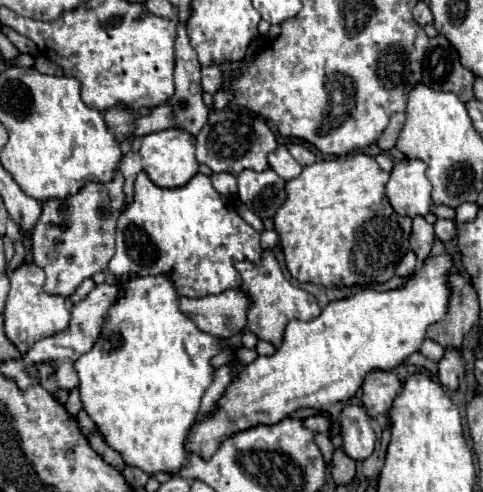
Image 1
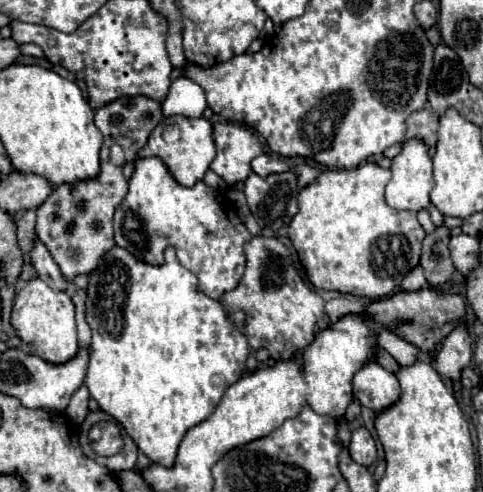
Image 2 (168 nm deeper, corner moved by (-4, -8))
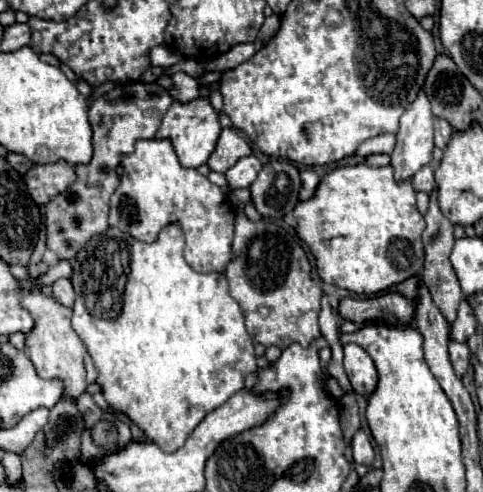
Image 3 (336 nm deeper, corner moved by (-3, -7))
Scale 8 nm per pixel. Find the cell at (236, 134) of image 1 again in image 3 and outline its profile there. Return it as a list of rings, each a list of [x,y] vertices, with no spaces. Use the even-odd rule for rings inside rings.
[[[222,129],[216,149],[208,159],[208,167],[218,173],[226,173],[234,163],[246,155],[250,155],[250,145],[244,137],[240,137],[234,129]]]

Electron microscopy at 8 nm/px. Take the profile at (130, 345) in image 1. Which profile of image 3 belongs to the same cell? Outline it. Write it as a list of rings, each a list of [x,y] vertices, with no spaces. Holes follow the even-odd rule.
[[[174,223],[170,227],[164,227],[160,231],[160,237],[156,243],[142,243],[136,239],[130,239],[130,235],[122,235],[122,231],[110,227],[106,233],[90,239],[90,243],[86,243],[86,247],[78,253],[78,259],[72,261],[74,267],[74,275],[72,275],[72,285],[76,291],[76,301],[74,301],[74,315],[72,315],[72,329],[78,333],[78,337],[82,339],[82,343],[86,345],[94,367],[98,371],[98,387],[102,389],[108,407],[124,413],[132,419],[132,423],[144,431],[144,435],[148,437],[148,441],[156,443],[162,451],[166,453],[174,453],[176,449],[180,449],[186,441],[186,437],[190,435],[190,431],[194,431],[194,427],[214,409],[218,409],[232,393],[236,393],[238,389],[244,387],[244,377],[252,371],[256,371],[256,355],[254,355],[254,343],[250,343],[250,337],[246,333],[244,327],[244,311],[240,307],[240,303],[230,297],[228,293],[228,283],[224,275],[210,275],[210,273],[198,273],[194,271],[186,261],[184,261],[184,235],[180,231],[180,227],[174,227]]]

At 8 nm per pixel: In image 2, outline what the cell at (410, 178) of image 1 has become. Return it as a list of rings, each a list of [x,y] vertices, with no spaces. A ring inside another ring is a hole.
[[[407,138],[401,142],[401,152],[393,158],[391,164],[393,178],[385,188],[385,198],[391,208],[397,210],[423,210],[429,206],[429,192],[433,188],[433,162],[429,156],[429,146],[419,138]]]

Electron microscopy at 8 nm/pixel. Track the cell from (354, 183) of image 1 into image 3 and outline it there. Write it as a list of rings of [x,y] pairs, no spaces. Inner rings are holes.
[[[360,163],[352,167],[336,167],[322,177],[310,199],[296,205],[294,217],[298,219],[298,237],[310,247],[310,253],[316,259],[318,277],[330,285],[360,295],[376,295],[422,271],[424,249],[420,235],[424,231],[424,217],[416,209],[416,191],[412,189],[412,183],[396,183],[390,165],[370,167]]]

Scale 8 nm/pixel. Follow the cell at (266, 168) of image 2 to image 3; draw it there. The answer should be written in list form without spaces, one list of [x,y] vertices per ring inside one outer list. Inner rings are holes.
[[[254,155],[242,157],[230,171],[226,171],[226,179],[230,189],[240,189],[240,187],[250,187],[250,183],[256,179],[258,171],[262,169],[262,161]]]

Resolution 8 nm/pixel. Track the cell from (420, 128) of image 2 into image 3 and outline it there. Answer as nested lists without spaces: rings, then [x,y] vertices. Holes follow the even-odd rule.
[[[434,117],[434,141],[436,141],[436,147],[444,149],[452,133],[454,133],[454,129],[450,127],[450,123],[446,123],[446,119]]]

